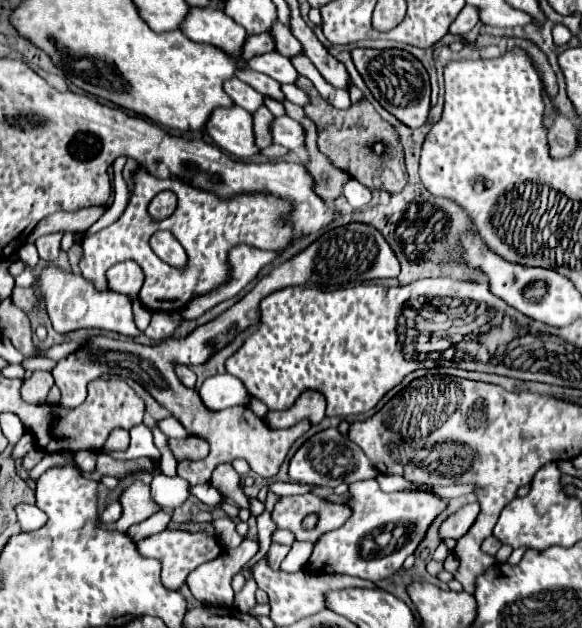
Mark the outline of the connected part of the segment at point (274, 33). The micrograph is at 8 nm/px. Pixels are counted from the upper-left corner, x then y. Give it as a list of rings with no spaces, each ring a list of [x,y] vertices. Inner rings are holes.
[[[274,22],[274,26],[270,28],[270,36],[274,38],[274,44],[276,44],[276,50],[286,56],[286,58],[292,58],[296,54],[300,54],[300,42],[296,42],[296,38],[292,38],[292,32],[288,30],[288,26],[280,24],[280,22]]]

